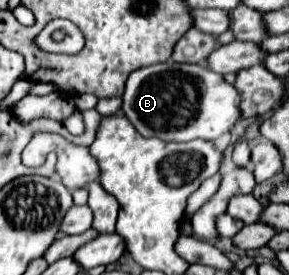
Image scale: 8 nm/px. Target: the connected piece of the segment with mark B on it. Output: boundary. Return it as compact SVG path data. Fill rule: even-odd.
M173 59L131 73L121 109L143 137L157 137L163 141L213 141L231 133L241 119L239 91L235 85L227 83L221 73L207 69L207 65L177 63Z

